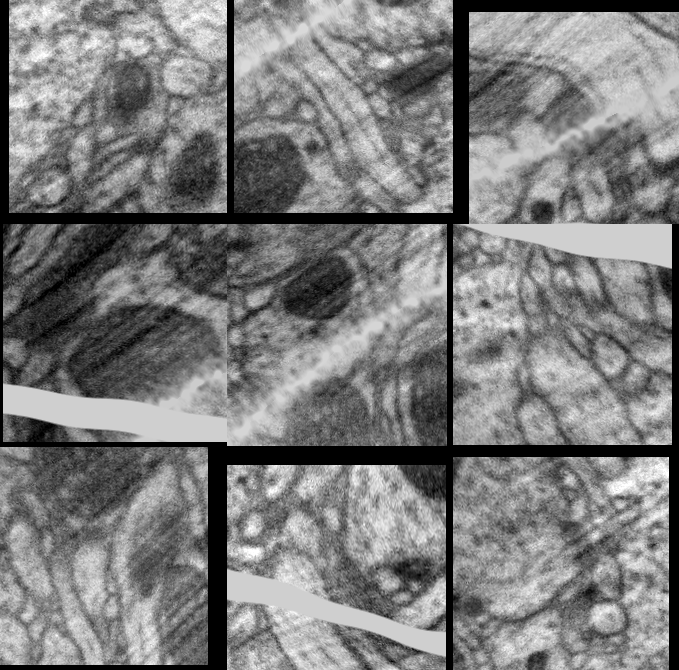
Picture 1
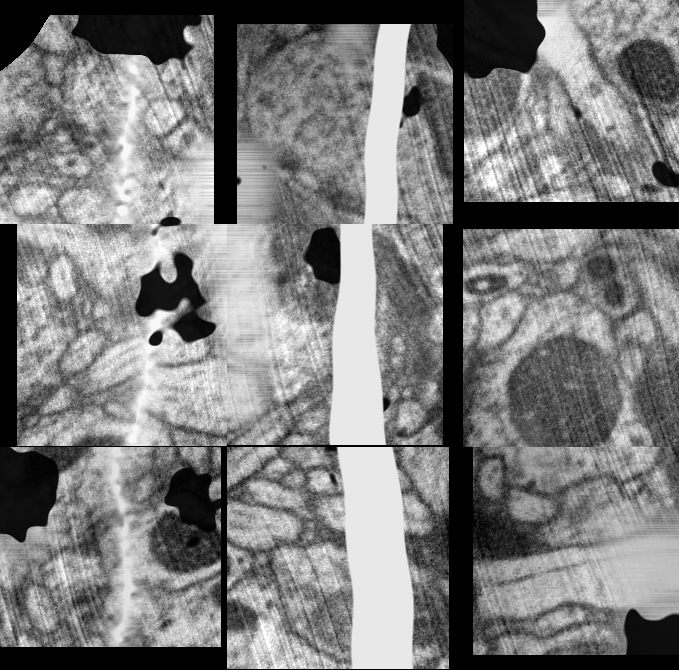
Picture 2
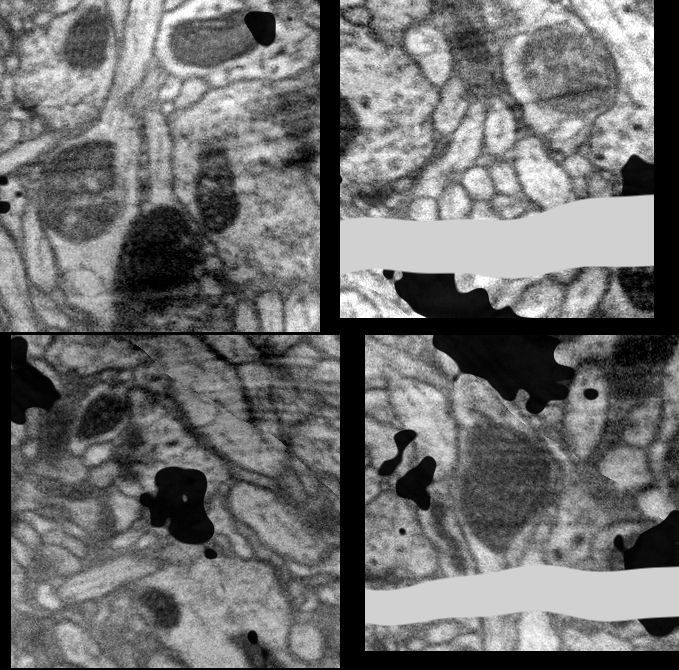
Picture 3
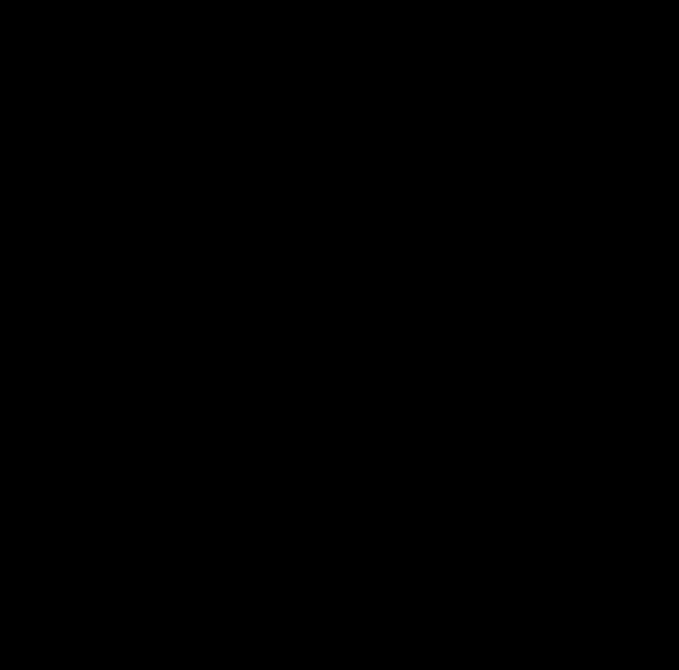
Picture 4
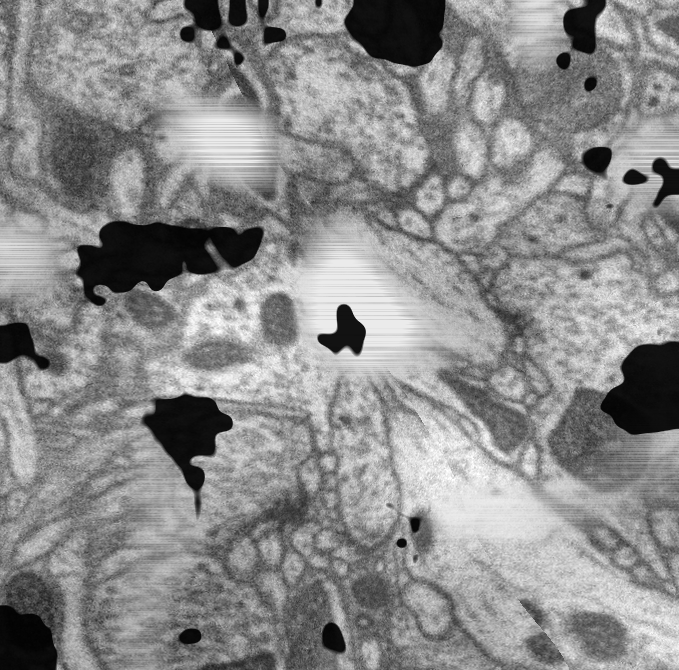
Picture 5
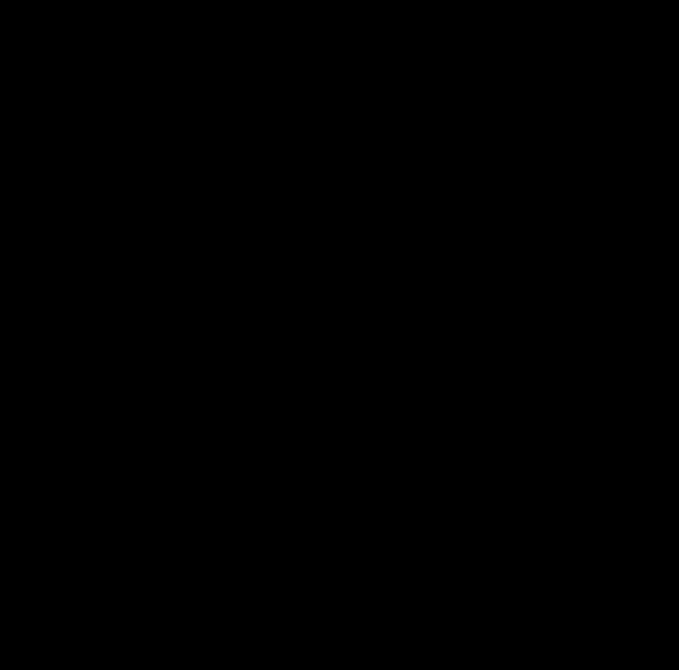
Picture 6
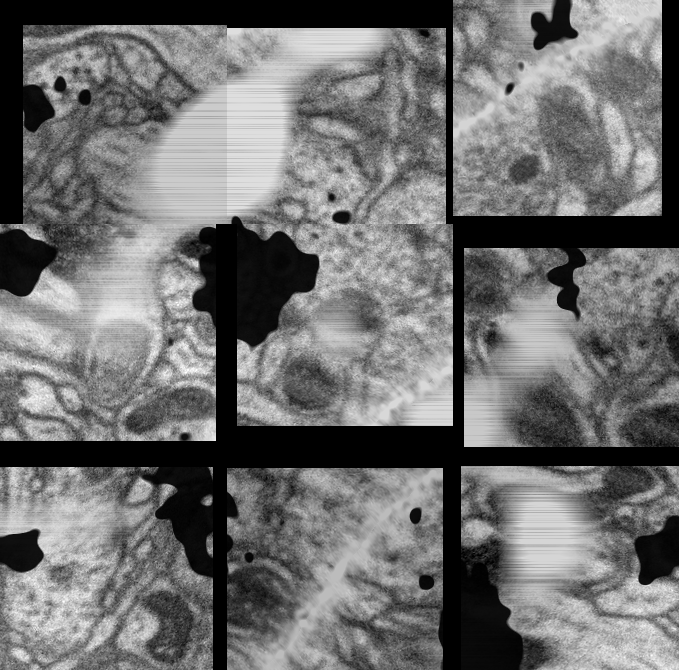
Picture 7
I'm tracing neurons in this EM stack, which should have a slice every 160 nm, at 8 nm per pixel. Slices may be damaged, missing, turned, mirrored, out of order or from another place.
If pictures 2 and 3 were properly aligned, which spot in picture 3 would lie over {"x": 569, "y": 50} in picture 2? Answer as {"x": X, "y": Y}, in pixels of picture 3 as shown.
{"x": 121, "y": 98}

